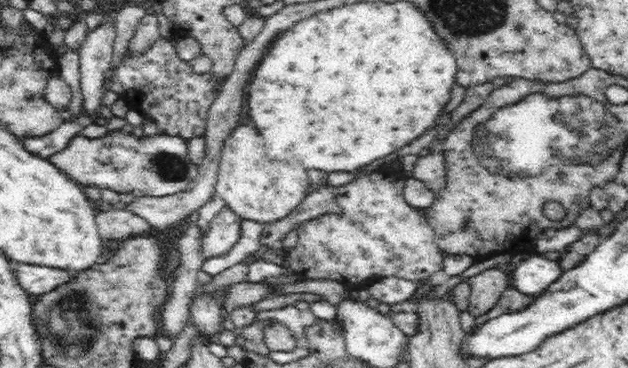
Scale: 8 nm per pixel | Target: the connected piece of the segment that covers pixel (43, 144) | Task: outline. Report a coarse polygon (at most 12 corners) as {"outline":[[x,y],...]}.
{"outline":[[82,105],[78,115],[42,138],[24,138],[26,148],[50,157],[66,149],[94,122]]}

